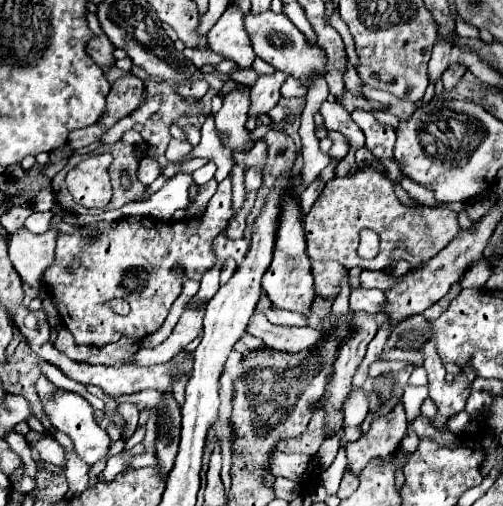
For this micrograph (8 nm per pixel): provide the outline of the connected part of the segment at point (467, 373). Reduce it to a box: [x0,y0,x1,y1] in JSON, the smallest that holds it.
[423,339,473,429]

